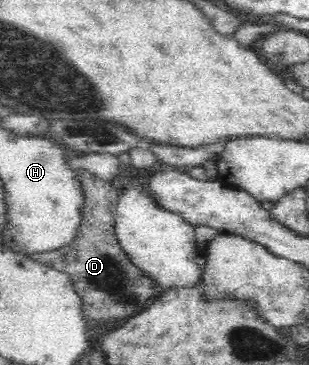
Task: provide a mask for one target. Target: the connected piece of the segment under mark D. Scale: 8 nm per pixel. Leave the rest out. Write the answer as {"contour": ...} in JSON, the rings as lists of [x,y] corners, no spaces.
{"contour":[[[80,170],[80,180],[86,200],[82,209],[82,224],[76,238],[67,247],[32,254],[32,258],[70,275],[77,294],[83,301],[85,319],[129,319],[131,315],[137,315],[145,307],[149,307],[151,297],[158,296],[163,290],[154,279],[142,273],[119,245],[115,231],[116,209],[120,198],[117,189],[87,170]]]}

